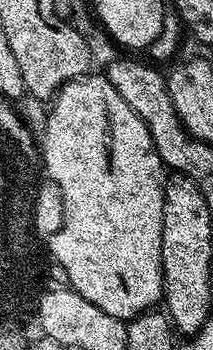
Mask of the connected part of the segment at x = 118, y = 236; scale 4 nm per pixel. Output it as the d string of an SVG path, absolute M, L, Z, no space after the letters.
M87 73L81 79L73 79L58 90L48 107L46 135L40 139L40 159L44 164L45 174L47 171L54 178L54 183L62 194L62 228L51 237L50 251L54 254L53 262L64 265L65 272L68 273L68 284L80 293L80 297L92 301L96 309L104 309L104 313L112 317L129 321L151 310L157 304L154 302L162 299L162 210L167 176L162 175L164 164L160 153L156 153L156 145L152 141L152 133L148 133L148 125L144 125L144 121L136 117L128 101L124 101L124 97L120 97L120 93L112 89L112 81L108 81L105 74L94 74Z

